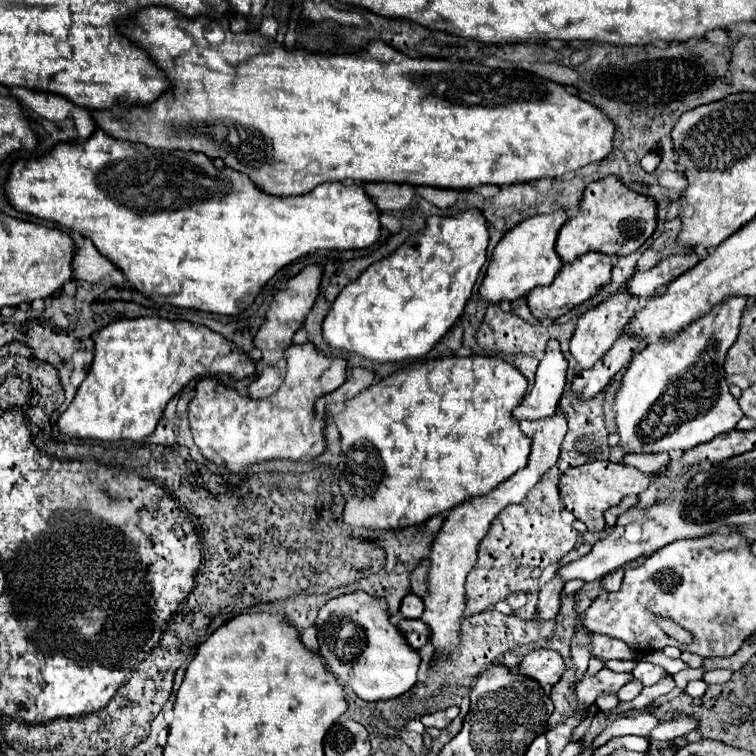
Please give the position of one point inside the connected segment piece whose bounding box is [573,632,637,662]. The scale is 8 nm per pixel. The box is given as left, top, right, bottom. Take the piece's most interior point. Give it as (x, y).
(605, 647)

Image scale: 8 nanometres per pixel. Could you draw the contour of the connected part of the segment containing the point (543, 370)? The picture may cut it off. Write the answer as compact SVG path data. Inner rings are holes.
M549 340L535 374L535 384L531 392L525 394L523 402L513 410L513 416L517 420L539 420L551 416L565 388L565 372L567 360L559 350L559 342Z

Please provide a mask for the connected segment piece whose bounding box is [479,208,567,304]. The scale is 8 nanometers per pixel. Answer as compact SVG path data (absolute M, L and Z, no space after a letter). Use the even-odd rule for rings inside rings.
M559 208L551 214L537 214L525 218L521 224L509 230L493 252L493 260L487 268L487 276L479 290L481 298L485 298L491 304L499 300L511 302L525 296L525 292L531 292L537 286L549 286L555 274L559 272L559 268L563 266L559 254L555 252L555 240L565 222L567 222L567 214L563 208Z

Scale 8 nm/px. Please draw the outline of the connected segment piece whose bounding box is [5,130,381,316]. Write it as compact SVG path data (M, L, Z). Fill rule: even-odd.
M95 130L87 140L73 140L73 142L59 142L51 152L39 156L39 158L21 158L17 160L11 170L9 178L5 182L5 196L7 202L23 214L31 214L43 220L57 222L73 232L79 232L81 236L89 238L95 248L109 258L121 272L123 276L133 284L133 288L151 298L157 304L171 304L171 306L181 306L181 308L195 308L211 314L221 314L221 316L235 316L243 310L247 310L255 296L261 292L261 288L275 276L277 270L283 266L291 264L293 260L311 254L315 250L355 250L355 248L367 248L375 244L381 236L381 224L379 224L379 210L371 200L367 200L367 194L359 184L343 184L343 182L323 182L317 188L313 188L309 194L303 196L289 196L289 198L279 198L279 196L269 196L261 192L247 176L241 172L235 172L231 168L217 170L211 160L207 160L203 154L193 154L193 152L167 152L167 150L153 150L143 144L131 144L123 140L115 140L103 130Z

